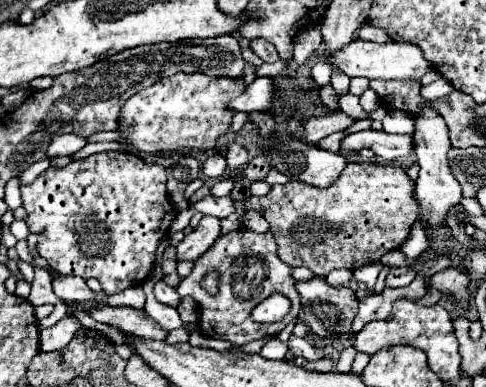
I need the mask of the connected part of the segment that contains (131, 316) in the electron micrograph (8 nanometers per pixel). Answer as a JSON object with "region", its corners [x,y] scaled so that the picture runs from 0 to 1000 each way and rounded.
{"region":[[[210,793],[185,804],[189,824],[202,835],[218,835],[230,845],[243,845],[259,860],[276,860],[296,876],[342,876],[346,855],[329,850],[321,829],[313,829],[305,814],[296,814],[296,798],[272,798],[272,793]]]}

